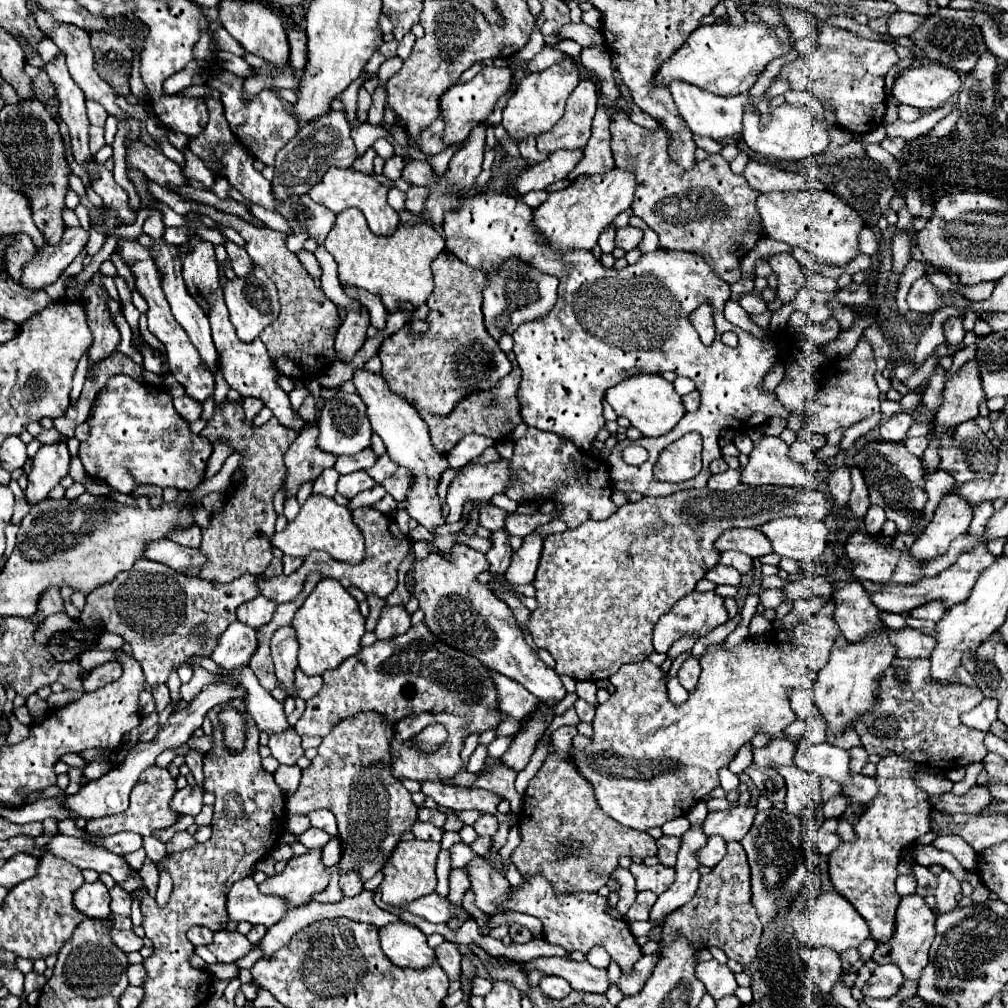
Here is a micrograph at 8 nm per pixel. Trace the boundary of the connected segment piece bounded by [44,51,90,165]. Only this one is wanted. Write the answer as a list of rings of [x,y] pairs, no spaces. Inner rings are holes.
[[[58,51],[58,55],[46,63],[46,73],[54,85],[54,97],[58,101],[58,113],[64,119],[64,123],[70,129],[72,137],[72,149],[74,149],[74,159],[82,165],[84,159],[88,159],[90,149],[88,149],[88,117],[86,117],[86,107],[84,107],[84,93],[72,79],[66,67],[64,53]]]

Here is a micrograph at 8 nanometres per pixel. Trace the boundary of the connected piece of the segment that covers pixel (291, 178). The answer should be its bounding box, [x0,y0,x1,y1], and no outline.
[272,111,356,199]

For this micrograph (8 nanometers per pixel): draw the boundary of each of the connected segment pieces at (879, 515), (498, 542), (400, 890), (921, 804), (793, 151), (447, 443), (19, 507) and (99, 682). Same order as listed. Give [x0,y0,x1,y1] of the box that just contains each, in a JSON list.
[[864,505,886,535],[486,529,512,573],[380,841,440,907],[828,755,936,943],[742,103,830,161],[420,369,522,455],[8,481,30,525],[82,663,122,693]]

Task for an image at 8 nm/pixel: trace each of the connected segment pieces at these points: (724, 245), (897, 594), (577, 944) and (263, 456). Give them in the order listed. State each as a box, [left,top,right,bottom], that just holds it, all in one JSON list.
[[610,111,764,283],[860,503,996,613],[500,877,642,973],[184,398,296,583]]

